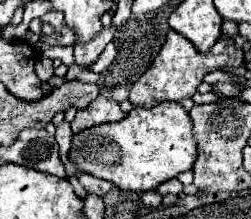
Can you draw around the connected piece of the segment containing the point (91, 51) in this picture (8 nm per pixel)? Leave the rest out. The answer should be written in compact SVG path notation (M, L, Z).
M114 27L104 29L102 33L98 33L98 37L86 45L74 45L74 63L90 69L90 65L94 65L94 61L100 57L100 53L104 51L104 45L108 45L114 37Z

